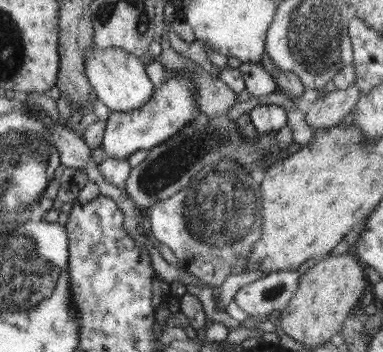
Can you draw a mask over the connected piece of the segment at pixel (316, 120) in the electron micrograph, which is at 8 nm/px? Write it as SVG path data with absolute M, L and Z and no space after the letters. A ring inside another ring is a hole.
M355 84L345 90L336 89L313 103L313 107L304 115L304 120L312 132L341 124L344 116L352 112L362 92Z

